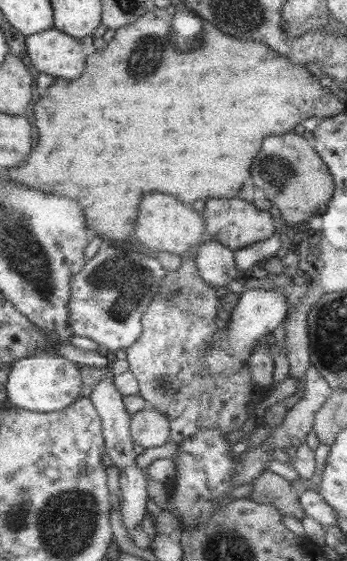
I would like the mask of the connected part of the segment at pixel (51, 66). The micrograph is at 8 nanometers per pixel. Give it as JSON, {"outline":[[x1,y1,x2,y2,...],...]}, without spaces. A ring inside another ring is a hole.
{"outline":[[52,28,48,32,37,33,27,37,26,46,34,67,40,73,49,73,49,75,54,75,55,77,76,80,83,77,85,70,88,68,89,53,85,49,84,42,72,34,64,33,59,29]]}

